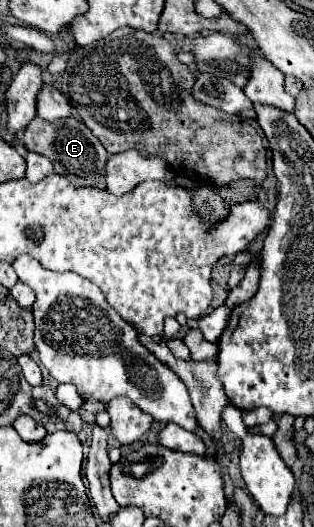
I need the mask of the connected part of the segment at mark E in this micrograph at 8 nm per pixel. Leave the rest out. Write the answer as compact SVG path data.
M34 118L26 132L24 132L24 144L30 152L42 154L50 158L56 174L68 178L76 186L90 186L90 188L104 188L104 166L108 160L108 152L104 146L96 140L96 136L88 130L88 126L76 118L56 120L56 122L44 122L42 118Z

